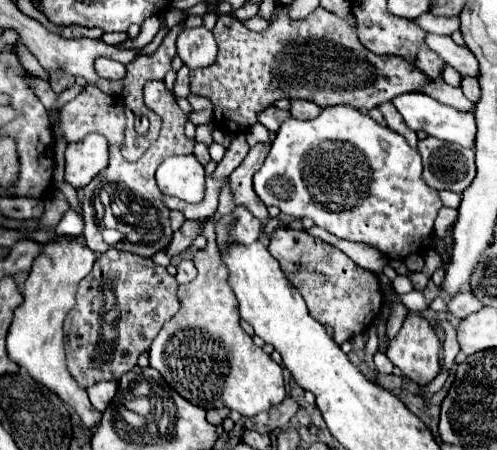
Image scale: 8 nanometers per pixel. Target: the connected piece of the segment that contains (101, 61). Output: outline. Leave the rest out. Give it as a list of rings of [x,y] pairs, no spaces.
[[[97,58],[95,60],[95,72],[101,78],[109,78],[109,80],[123,80],[125,76],[125,66],[117,60],[111,58]]]

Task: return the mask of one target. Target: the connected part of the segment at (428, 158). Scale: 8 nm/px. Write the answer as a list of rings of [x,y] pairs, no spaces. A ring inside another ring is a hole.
[[[427,136],[425,140],[419,140],[417,152],[421,154],[421,160],[423,160],[423,180],[435,190],[453,190],[461,194],[475,178],[475,152],[473,150]]]

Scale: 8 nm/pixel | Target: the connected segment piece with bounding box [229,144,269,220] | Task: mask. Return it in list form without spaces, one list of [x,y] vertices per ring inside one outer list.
[[[269,144],[253,146],[249,150],[249,154],[245,156],[245,160],[229,176],[231,178],[229,186],[231,186],[231,194],[233,194],[235,206],[245,206],[259,220],[265,220],[269,214],[267,214],[265,204],[253,192],[253,174],[261,168],[267,152],[269,152]]]

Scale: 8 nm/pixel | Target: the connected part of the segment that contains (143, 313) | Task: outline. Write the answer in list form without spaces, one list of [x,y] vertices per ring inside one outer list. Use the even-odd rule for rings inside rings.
[[[109,248],[105,254],[99,254],[95,264],[93,264],[93,270],[81,280],[79,292],[77,292],[77,304],[67,314],[65,324],[63,324],[67,370],[75,378],[75,382],[81,388],[89,388],[89,386],[93,386],[95,382],[101,382],[101,380],[119,380],[125,372],[129,372],[137,364],[139,354],[149,350],[153,338],[159,334],[163,324],[177,314],[177,310],[179,310],[177,286],[179,284],[177,284],[175,276],[171,276],[163,266],[157,266],[151,258],[137,256],[137,254],[123,252],[123,250],[115,250],[115,248]],[[111,310],[115,310],[115,322],[107,324],[105,314],[111,312]],[[103,326],[109,328],[107,334],[113,336],[113,338],[109,338],[109,342],[105,340],[107,360],[99,362],[97,360],[97,348],[101,344]]]

